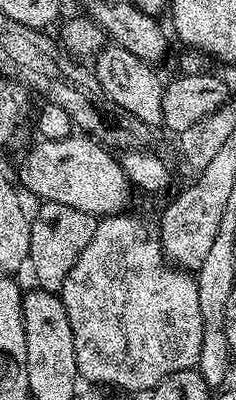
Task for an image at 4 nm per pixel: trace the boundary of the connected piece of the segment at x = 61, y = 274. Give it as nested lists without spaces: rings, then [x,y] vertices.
[[[43,202],[40,210],[31,218],[31,235],[29,236],[29,270],[35,277],[34,285],[40,290],[62,291],[65,276],[69,268],[77,264],[77,256],[85,252],[85,244],[93,240],[95,223],[94,214],[77,212],[65,204]]]

